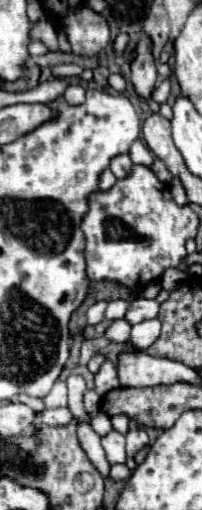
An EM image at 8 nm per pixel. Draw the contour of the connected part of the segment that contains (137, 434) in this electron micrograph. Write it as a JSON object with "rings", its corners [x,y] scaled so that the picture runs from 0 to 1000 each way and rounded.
{"rings":[[[649,839],[629,847],[629,890],[639,894],[678,890],[718,871],[738,871],[738,855],[708,839]]]}

